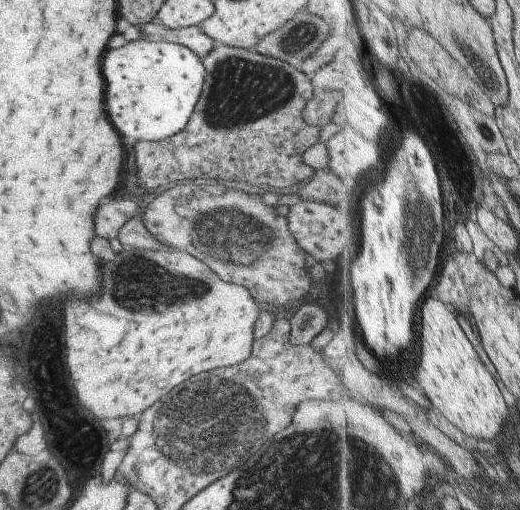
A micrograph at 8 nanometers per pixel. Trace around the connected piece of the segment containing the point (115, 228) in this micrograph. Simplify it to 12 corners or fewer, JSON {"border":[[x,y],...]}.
{"border":[[119,198],[99,204],[95,234],[119,238],[119,230],[141,216],[140,202]]}

